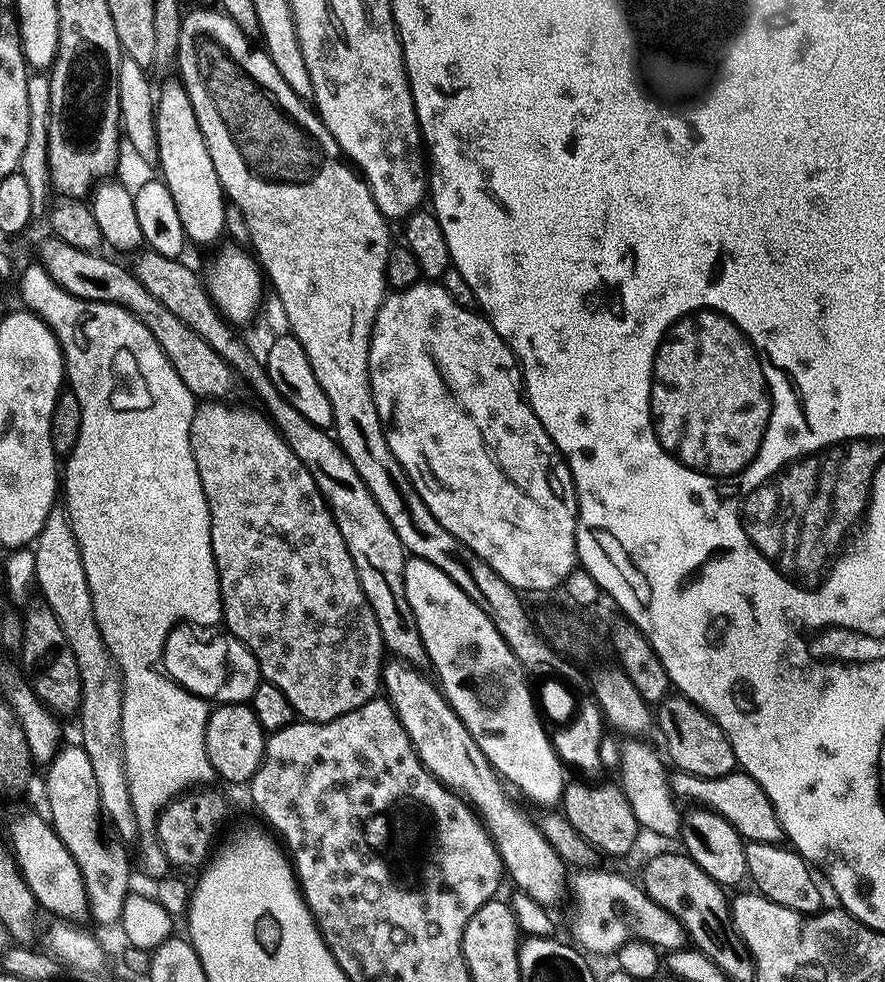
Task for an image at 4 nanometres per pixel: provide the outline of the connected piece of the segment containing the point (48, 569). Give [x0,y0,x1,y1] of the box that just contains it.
[34,507,138,842]

